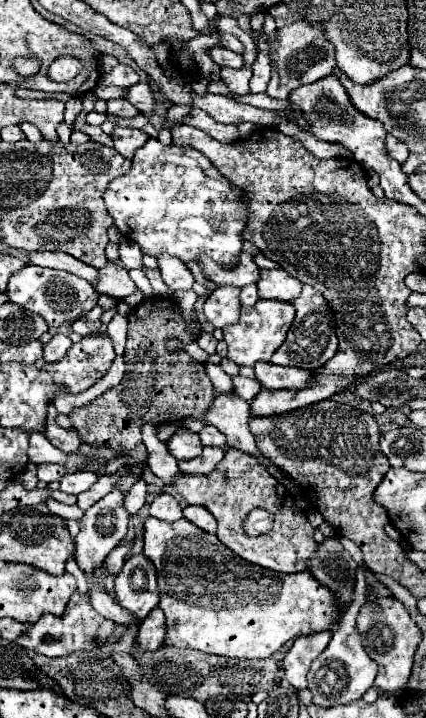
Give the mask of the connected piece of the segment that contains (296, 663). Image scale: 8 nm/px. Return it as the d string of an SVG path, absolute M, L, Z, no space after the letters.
M322 631L308 637L298 637L294 641L292 649L284 657L286 679L290 681L290 685L294 685L296 689L308 687L306 673L312 661L326 649L326 645L330 643L330 637L332 637L332 631Z

